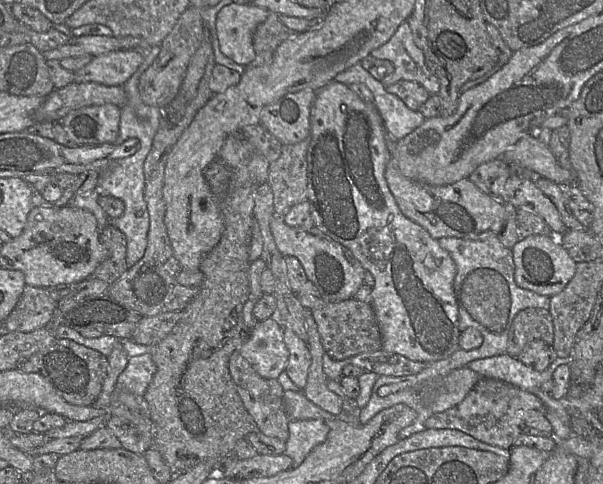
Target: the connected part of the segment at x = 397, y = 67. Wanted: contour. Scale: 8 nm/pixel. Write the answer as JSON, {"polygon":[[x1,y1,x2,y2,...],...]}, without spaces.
{"polygon":[[404,21,389,41,372,50,370,55,390,61,394,66,394,71,381,81,384,86,411,81,420,84,430,95,438,95,439,80,426,66,424,52,415,45,408,21]]}

